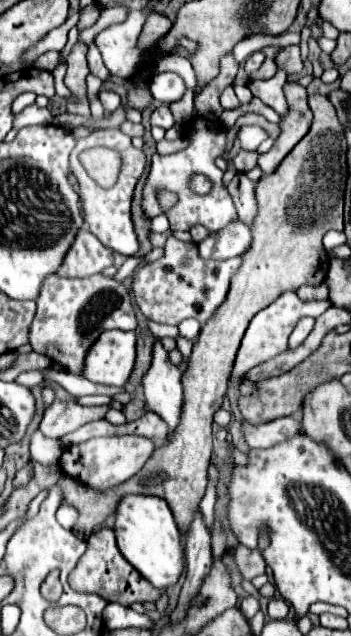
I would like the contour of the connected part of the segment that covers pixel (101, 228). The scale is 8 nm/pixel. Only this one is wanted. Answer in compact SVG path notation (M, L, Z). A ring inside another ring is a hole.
M106 128L106 130L96 130L90 138L86 140L80 140L78 146L74 148L72 156L70 156L70 168L74 172L74 176L78 178L78 184L80 184L80 200L82 200L82 206L84 206L84 220L88 224L88 230L110 250L114 252L120 252L124 256L134 256L138 254L140 250L140 244L138 244L138 236L136 236L136 230L134 230L134 222L132 222L132 212L130 212L130 206L132 206L132 194L134 194L134 188L140 180L140 176L144 174L146 170L146 154L138 148L132 146L132 140L120 132L120 128ZM92 146L106 146L106 148L118 148L118 152L122 154L122 172L120 172L120 178L118 182L112 186L112 188L102 188L98 186L90 176L88 172L84 170L84 166L80 164L78 156L84 148L92 148Z

